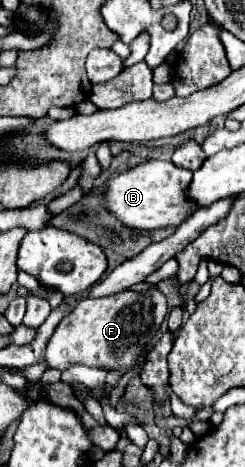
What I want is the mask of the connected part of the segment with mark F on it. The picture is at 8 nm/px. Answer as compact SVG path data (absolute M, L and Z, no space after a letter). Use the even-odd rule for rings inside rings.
M148 289L144 293L122 291L98 299L86 297L56 327L46 345L46 361L58 371L64 371L76 363L84 363L88 367L108 367L114 371L128 367L154 339L166 315L166 297L158 289Z

